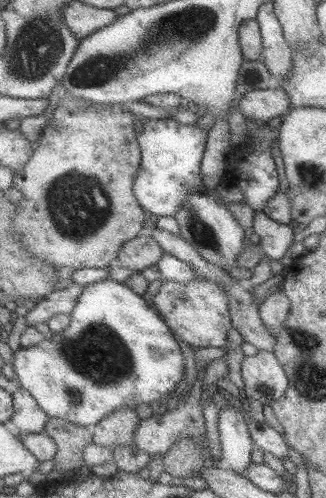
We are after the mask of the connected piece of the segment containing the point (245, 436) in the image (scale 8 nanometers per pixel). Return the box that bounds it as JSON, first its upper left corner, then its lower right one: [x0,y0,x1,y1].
[217,404,256,475]

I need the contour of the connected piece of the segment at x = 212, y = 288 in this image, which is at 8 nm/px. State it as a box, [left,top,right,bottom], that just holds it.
[151,275,233,350]

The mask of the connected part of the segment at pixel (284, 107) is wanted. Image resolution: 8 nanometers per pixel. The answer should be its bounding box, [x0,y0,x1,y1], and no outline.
[239,88,290,122]

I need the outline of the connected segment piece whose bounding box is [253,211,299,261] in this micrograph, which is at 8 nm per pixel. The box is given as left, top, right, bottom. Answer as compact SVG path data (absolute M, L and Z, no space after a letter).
M267 211L256 213L253 228L260 237L259 245L269 260L276 259L280 261L288 250L292 239L299 237L295 228L272 220Z

